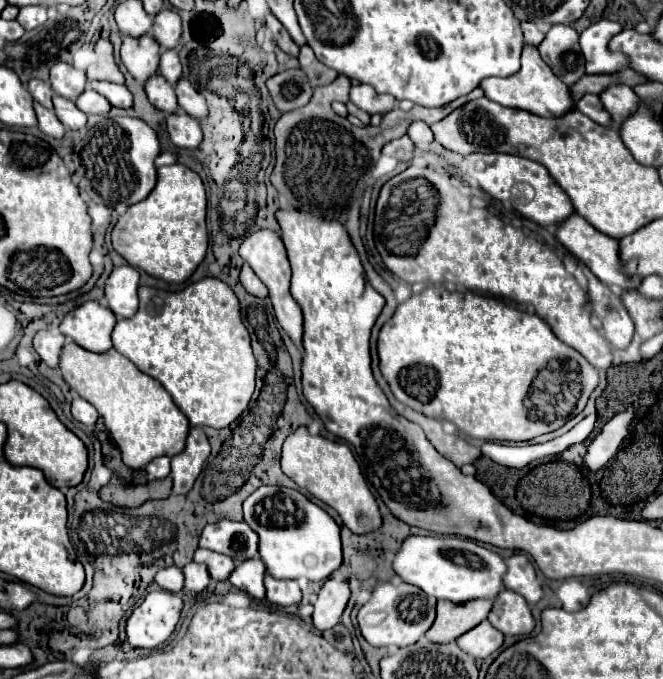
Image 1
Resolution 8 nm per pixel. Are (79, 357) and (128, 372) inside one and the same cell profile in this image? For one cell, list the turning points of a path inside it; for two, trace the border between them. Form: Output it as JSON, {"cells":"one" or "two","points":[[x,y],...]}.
{"cells":"one","points":[[103,372]]}

